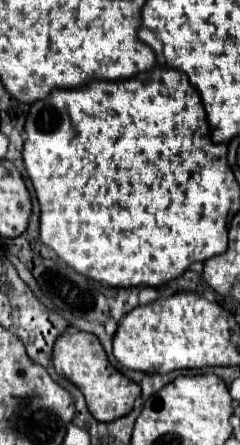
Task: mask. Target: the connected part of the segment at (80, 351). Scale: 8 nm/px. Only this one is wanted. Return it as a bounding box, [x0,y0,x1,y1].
[54,332,140,422]

